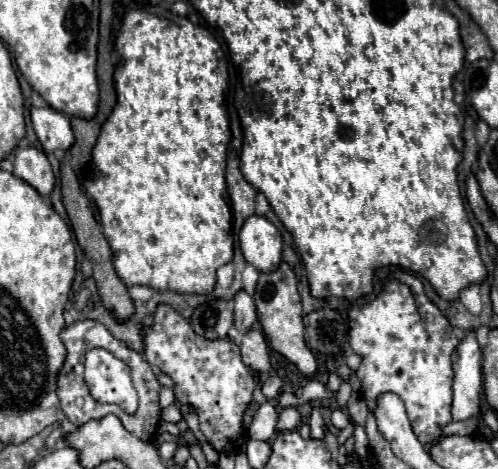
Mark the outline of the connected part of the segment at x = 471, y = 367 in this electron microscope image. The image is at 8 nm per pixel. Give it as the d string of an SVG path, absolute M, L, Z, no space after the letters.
M468 332L452 354L454 368L454 400L452 418L468 420L480 416L480 392L482 392L482 352L476 342L476 334Z

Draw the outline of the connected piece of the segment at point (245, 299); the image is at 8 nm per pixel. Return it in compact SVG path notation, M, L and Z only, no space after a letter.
M240 290L234 298L234 326L246 334L248 330L252 330L252 326L256 324L256 306L250 294L246 294L244 290Z

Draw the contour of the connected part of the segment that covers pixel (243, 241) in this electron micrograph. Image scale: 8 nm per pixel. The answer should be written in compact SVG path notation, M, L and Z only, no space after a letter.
M254 214L240 230L240 250L256 270L274 272L282 262L282 236L270 220Z

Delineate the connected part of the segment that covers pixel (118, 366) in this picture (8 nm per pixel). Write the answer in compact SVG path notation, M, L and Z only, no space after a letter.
M95 348L86 353L84 380L96 402L118 404L128 414L136 412L138 396L130 380L130 368L110 352L97 353Z

